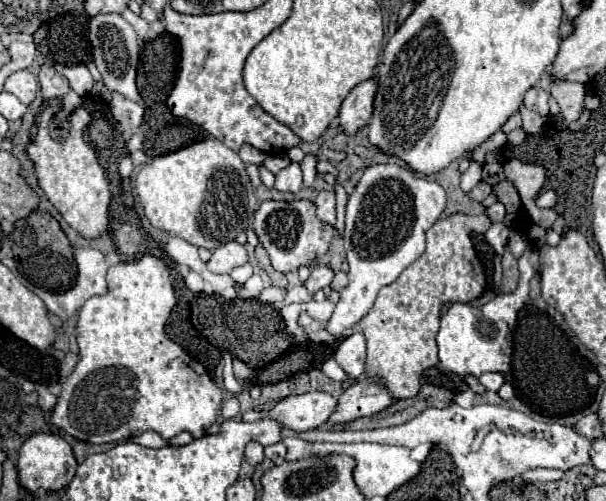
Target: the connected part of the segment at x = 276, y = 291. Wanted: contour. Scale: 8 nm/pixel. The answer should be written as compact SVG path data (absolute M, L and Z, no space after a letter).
M269 287L269 289L263 289L261 293L261 301L263 303L271 303L271 305L279 305L287 295L287 289L279 289L279 287Z

